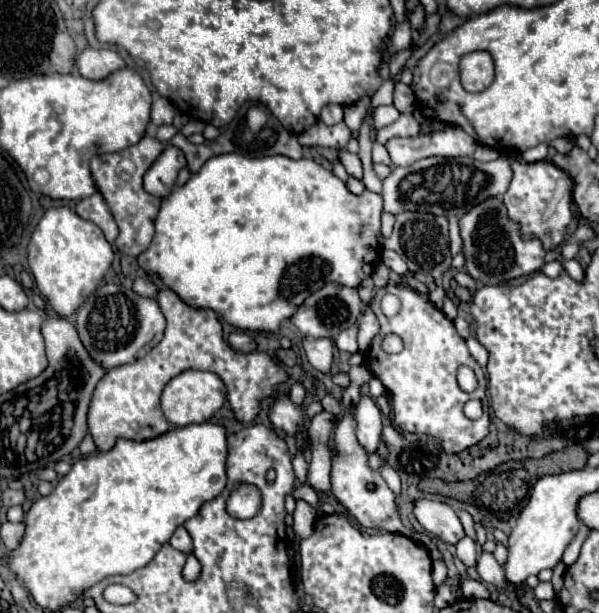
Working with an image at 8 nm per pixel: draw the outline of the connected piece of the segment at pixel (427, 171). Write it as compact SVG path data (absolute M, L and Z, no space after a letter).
M501 154L493 162L479 162L475 158L445 158L445 156L433 156L433 158L423 158L413 162L407 168L395 168L385 180L383 180L383 210L397 214L403 210L419 210L419 212L431 212L435 216L463 216L473 208L473 204L479 204L481 200L501 196L509 188L509 180L513 178L513 170L509 168L509 158Z

